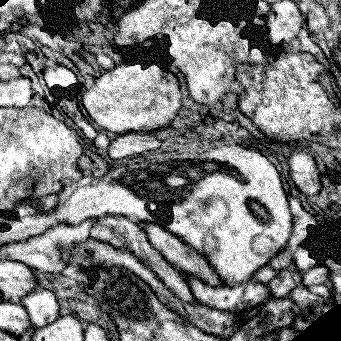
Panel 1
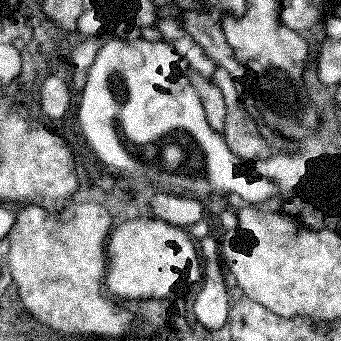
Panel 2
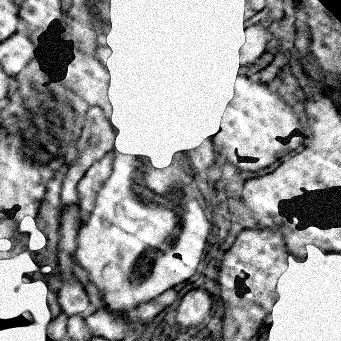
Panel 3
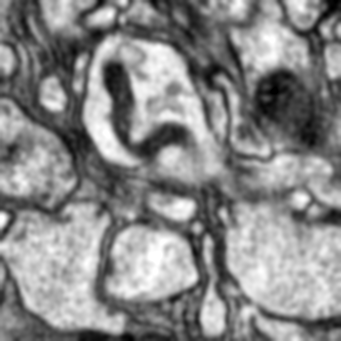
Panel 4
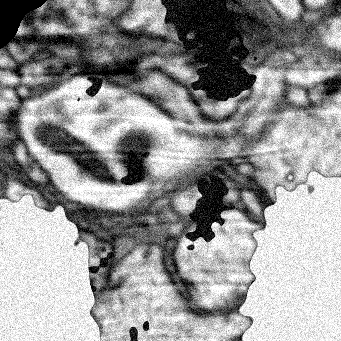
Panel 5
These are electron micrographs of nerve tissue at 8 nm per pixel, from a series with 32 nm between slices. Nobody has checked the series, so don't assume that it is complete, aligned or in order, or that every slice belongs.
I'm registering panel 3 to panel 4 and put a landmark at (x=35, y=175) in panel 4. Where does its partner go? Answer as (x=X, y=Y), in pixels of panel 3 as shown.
(x=264, y=268)

